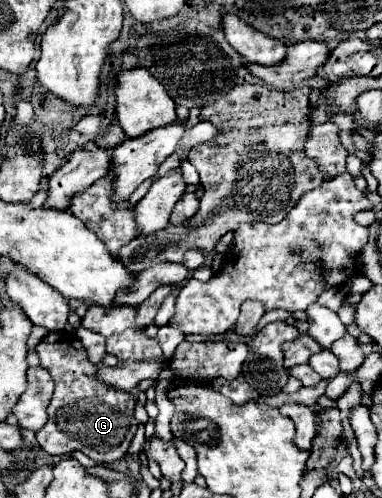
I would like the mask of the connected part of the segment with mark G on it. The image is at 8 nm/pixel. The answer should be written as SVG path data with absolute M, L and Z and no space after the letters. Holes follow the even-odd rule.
M69 331L47 333L37 345L41 365L49 369L55 381L55 393L47 407L47 425L35 433L37 443L49 455L67 457L73 451L89 455L97 463L111 463L123 459L129 451L131 439L137 431L137 421L133 417L135 397L121 389L111 389L95 377L95 365L89 361L79 337ZM55 423L69 423L69 429L55 427Z

